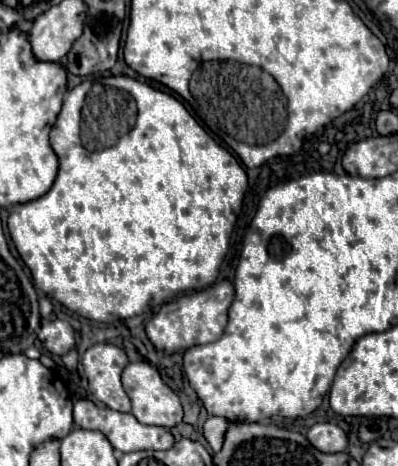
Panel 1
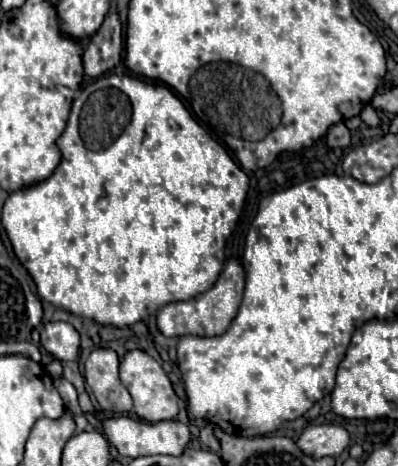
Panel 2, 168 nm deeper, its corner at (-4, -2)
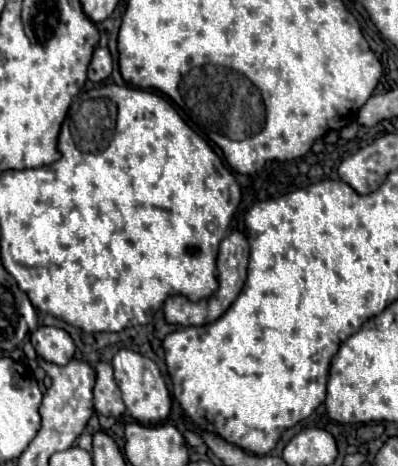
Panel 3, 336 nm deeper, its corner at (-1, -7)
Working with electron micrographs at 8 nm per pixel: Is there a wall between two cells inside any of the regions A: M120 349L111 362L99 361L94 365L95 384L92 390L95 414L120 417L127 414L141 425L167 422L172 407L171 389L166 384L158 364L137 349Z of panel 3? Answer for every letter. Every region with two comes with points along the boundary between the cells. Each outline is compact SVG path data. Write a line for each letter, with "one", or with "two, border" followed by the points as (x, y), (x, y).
A: two, border (110, 362), (113, 377), (121, 392), (121, 399), (126, 413)

